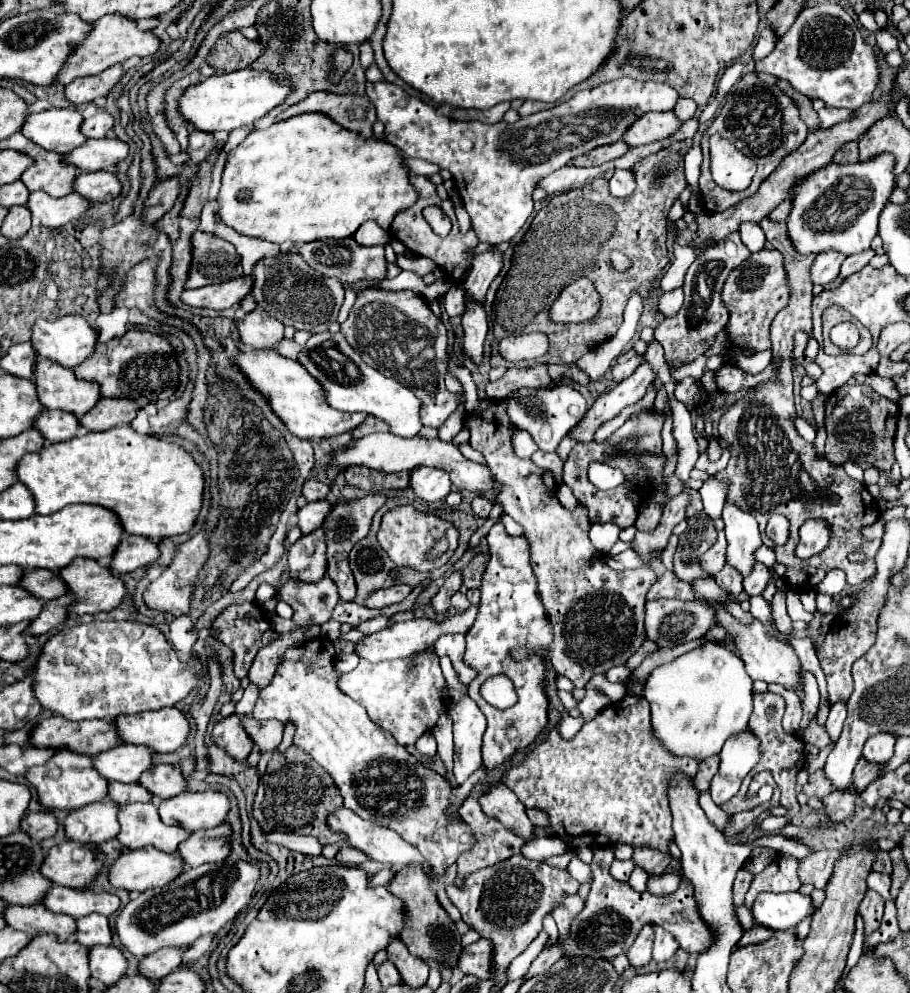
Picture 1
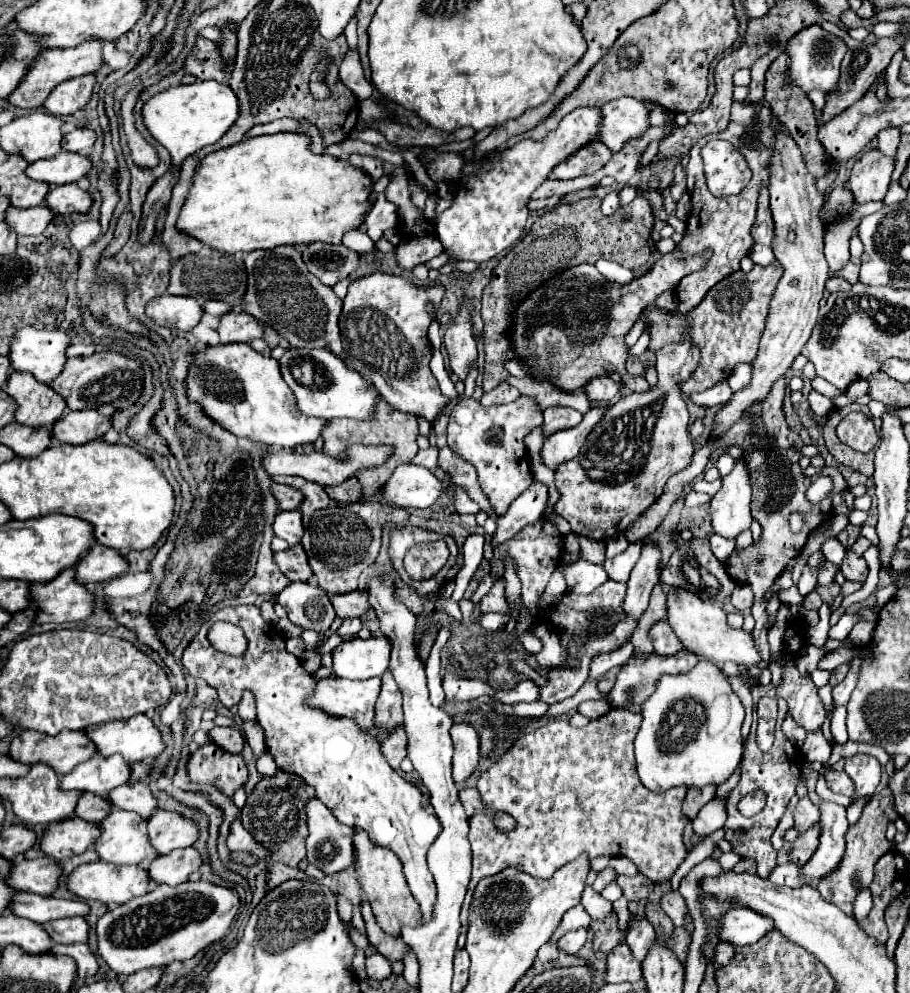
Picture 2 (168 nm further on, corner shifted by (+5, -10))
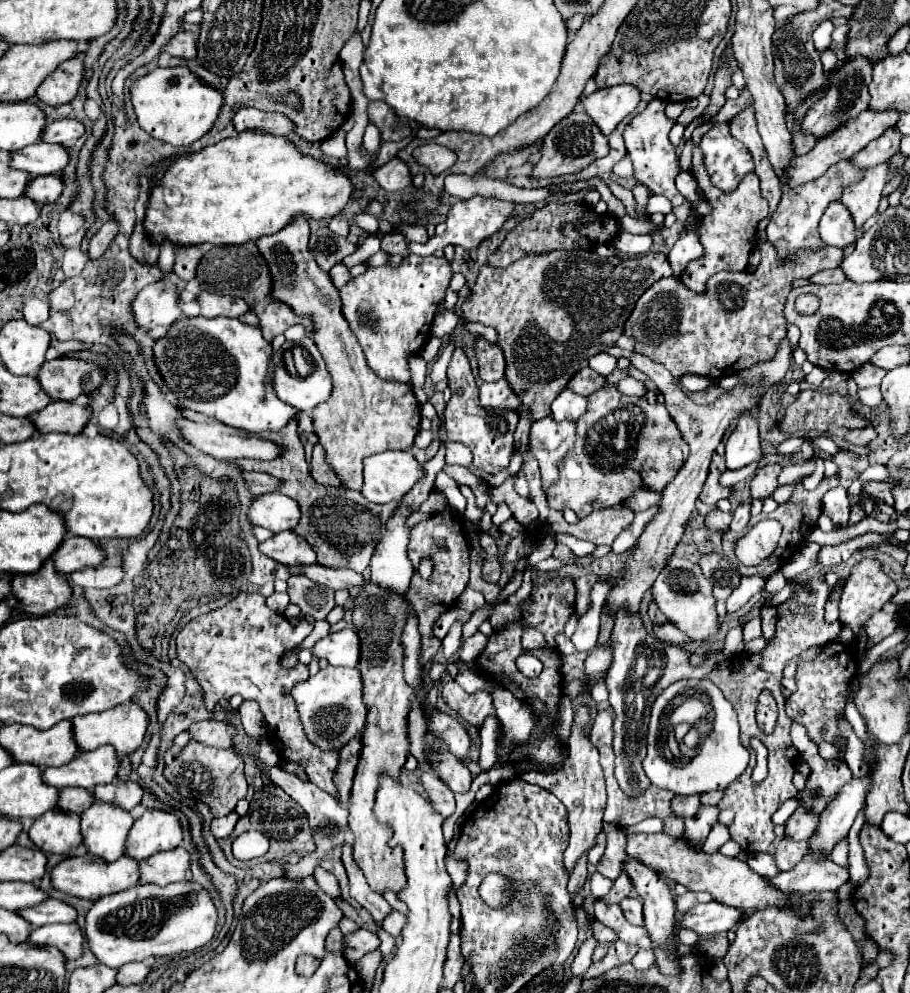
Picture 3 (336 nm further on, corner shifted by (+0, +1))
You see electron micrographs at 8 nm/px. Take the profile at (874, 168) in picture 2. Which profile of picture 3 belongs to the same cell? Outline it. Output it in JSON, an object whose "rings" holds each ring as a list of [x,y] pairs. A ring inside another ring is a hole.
{"rings":[[[878,165],[874,169],[868,169],[868,173],[864,175],[864,179],[856,185],[850,185],[844,189],[842,195],[842,203],[848,207],[856,231],[862,229],[862,225],[866,223],[866,219],[870,219],[872,215],[876,215],[878,211],[878,203],[882,199],[882,189],[888,181],[888,165]]]}

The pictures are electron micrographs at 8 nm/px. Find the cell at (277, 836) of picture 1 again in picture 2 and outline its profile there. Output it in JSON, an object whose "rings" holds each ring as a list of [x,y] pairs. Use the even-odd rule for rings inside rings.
{"rings":[[[235,820],[233,826],[231,826],[231,834],[227,838],[227,846],[233,852],[243,850],[243,852],[251,854],[251,858],[255,858],[259,862],[269,858],[269,852],[265,852],[265,848],[261,848],[261,844],[257,844],[257,840],[253,840],[253,836],[249,836],[249,832],[241,826],[239,820]]]}

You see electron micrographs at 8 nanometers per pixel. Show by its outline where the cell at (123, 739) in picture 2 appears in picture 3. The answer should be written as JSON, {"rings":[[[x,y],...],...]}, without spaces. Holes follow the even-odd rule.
{"rings":[[[134,703],[116,705],[114,709],[108,709],[102,713],[88,713],[72,719],[74,743],[80,751],[94,751],[100,745],[112,745],[120,757],[134,753],[142,745],[146,727],[148,727],[148,715],[144,713],[144,709],[140,709]]]}

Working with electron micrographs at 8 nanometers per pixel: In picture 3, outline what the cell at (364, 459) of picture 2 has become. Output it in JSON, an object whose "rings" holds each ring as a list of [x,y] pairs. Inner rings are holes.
{"rings":[[[198,415],[194,419],[180,417],[180,419],[174,421],[174,425],[178,427],[178,431],[180,431],[180,435],[182,435],[182,439],[186,443],[190,443],[192,447],[200,449],[202,453],[212,455],[214,459],[224,459],[224,461],[234,461],[234,459],[240,459],[240,457],[274,459],[274,457],[278,457],[282,453],[282,449],[276,443],[272,443],[272,441],[250,437],[250,433],[246,433],[246,431],[240,431],[240,429],[234,429],[234,427],[222,425],[220,421],[214,421],[214,419],[204,417],[204,415]]]}

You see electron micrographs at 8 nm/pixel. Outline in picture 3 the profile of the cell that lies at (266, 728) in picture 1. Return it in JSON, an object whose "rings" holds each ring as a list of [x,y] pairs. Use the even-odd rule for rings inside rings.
{"rings":[[[206,719],[200,723],[192,723],[188,727],[190,739],[208,745],[208,747],[232,747],[232,737],[234,737],[234,725],[228,721],[216,721],[216,719]]]}

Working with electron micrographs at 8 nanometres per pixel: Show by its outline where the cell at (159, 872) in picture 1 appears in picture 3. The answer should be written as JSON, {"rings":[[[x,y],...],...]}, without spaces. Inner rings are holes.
{"rings":[[[86,853],[82,857],[66,857],[62,859],[52,871],[50,871],[50,883],[56,891],[62,891],[66,895],[72,897],[80,897],[80,899],[90,899],[96,901],[98,897],[110,895],[110,893],[118,893],[124,889],[130,889],[134,885],[138,885],[138,861],[134,861],[132,857],[120,857],[114,863],[108,861],[100,861],[98,857]]]}

